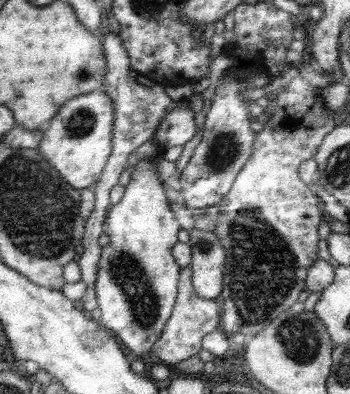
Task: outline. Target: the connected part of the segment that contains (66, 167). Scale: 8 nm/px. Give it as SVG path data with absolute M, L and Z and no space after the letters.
M104 91L82 94L80 97L72 98L61 110L57 117L43 130L44 141L40 152L53 164L57 171L61 172L63 178L77 189L92 188L98 184L107 169L110 158L115 150L117 108L115 100Z

